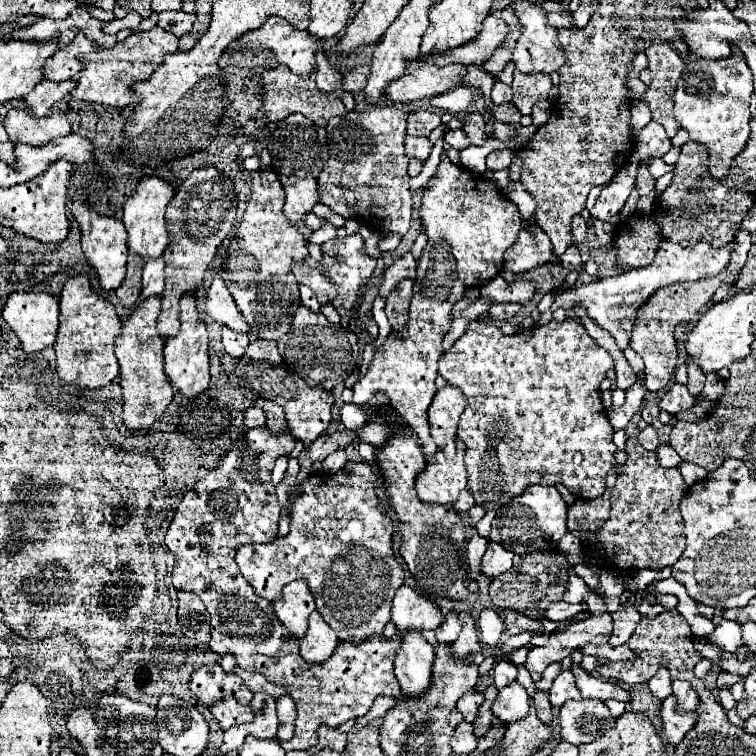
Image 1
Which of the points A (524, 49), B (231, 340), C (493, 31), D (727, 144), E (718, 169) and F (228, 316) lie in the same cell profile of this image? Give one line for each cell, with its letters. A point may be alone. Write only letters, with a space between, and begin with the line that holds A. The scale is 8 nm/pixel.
A
B
C
D E
F

